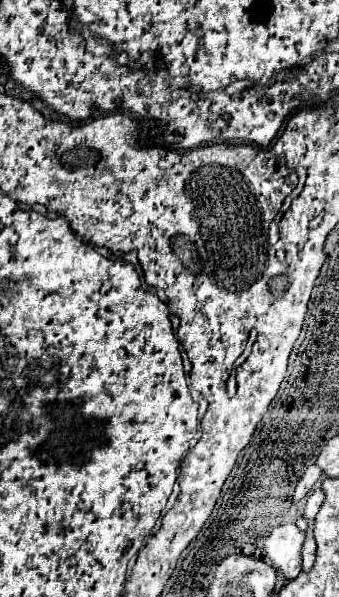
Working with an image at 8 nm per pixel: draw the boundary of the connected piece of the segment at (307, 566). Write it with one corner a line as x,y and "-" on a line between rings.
308,532
308,534
306,534
304,548
302,548
302,570
304,570
304,572
310,572
310,570
312,570
314,558
316,558
316,542
314,542
312,534

